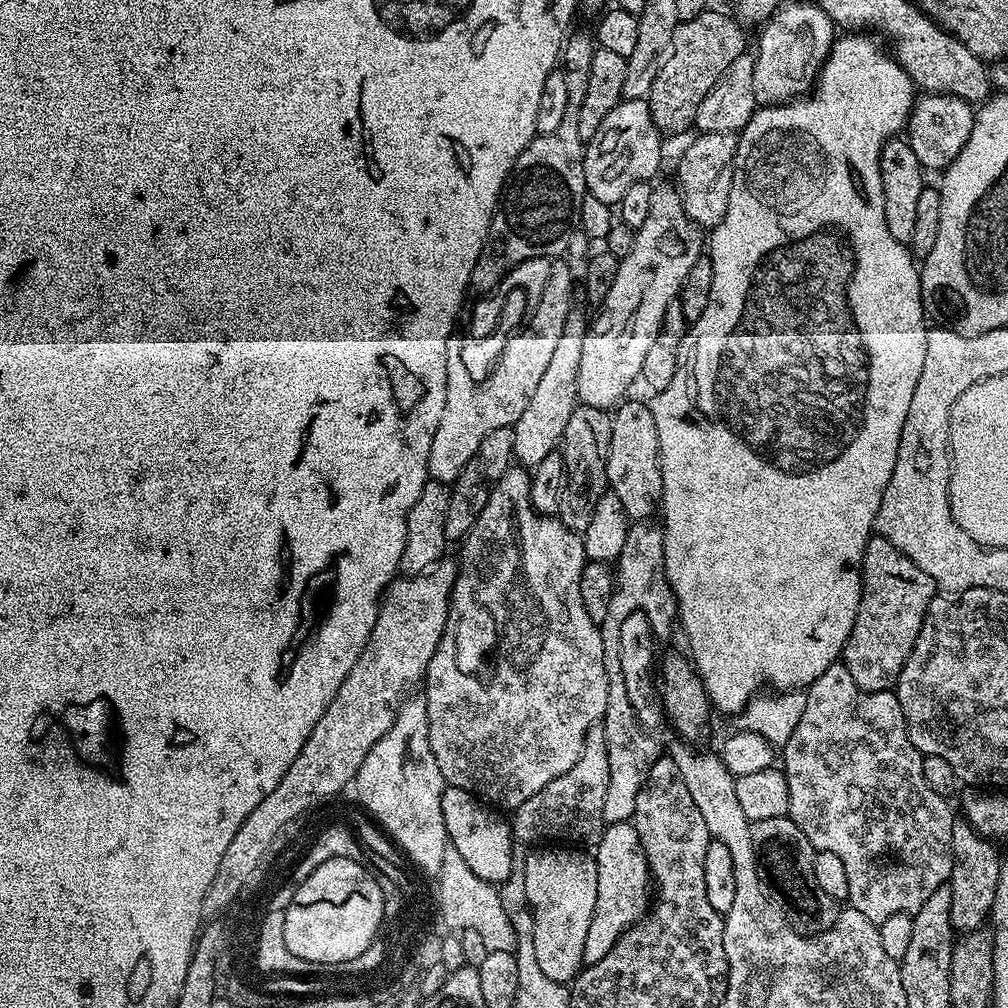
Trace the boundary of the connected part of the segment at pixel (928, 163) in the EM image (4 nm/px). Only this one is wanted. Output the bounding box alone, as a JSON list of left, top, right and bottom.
[906,92,976,170]

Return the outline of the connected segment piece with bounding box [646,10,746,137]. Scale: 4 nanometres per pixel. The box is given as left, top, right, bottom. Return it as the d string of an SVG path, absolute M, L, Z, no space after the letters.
M715 10L681 20L674 30L672 49L668 51L662 70L658 70L658 78L654 78L654 86L650 86L646 97L654 126L665 137L676 136L695 125L702 98L710 94L728 67L739 56L745 55L744 31L745 25L735 15L727 16Z

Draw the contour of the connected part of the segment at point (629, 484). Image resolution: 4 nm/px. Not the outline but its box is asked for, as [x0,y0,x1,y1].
[606,398,662,522]

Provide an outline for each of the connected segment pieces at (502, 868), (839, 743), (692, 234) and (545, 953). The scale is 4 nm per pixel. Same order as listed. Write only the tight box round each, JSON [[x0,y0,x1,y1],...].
[[442,787,512,882],[782,662,954,926],[578,187,706,410],[524,846,598,984]]

